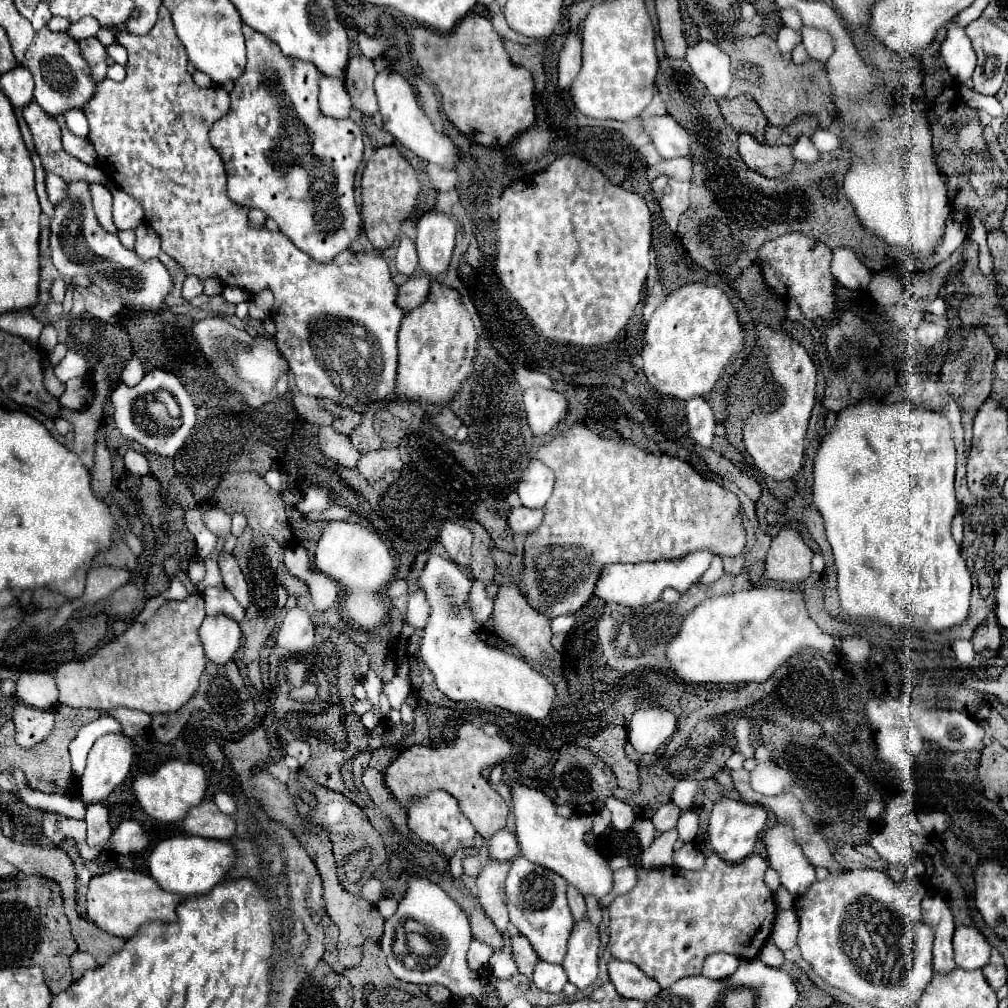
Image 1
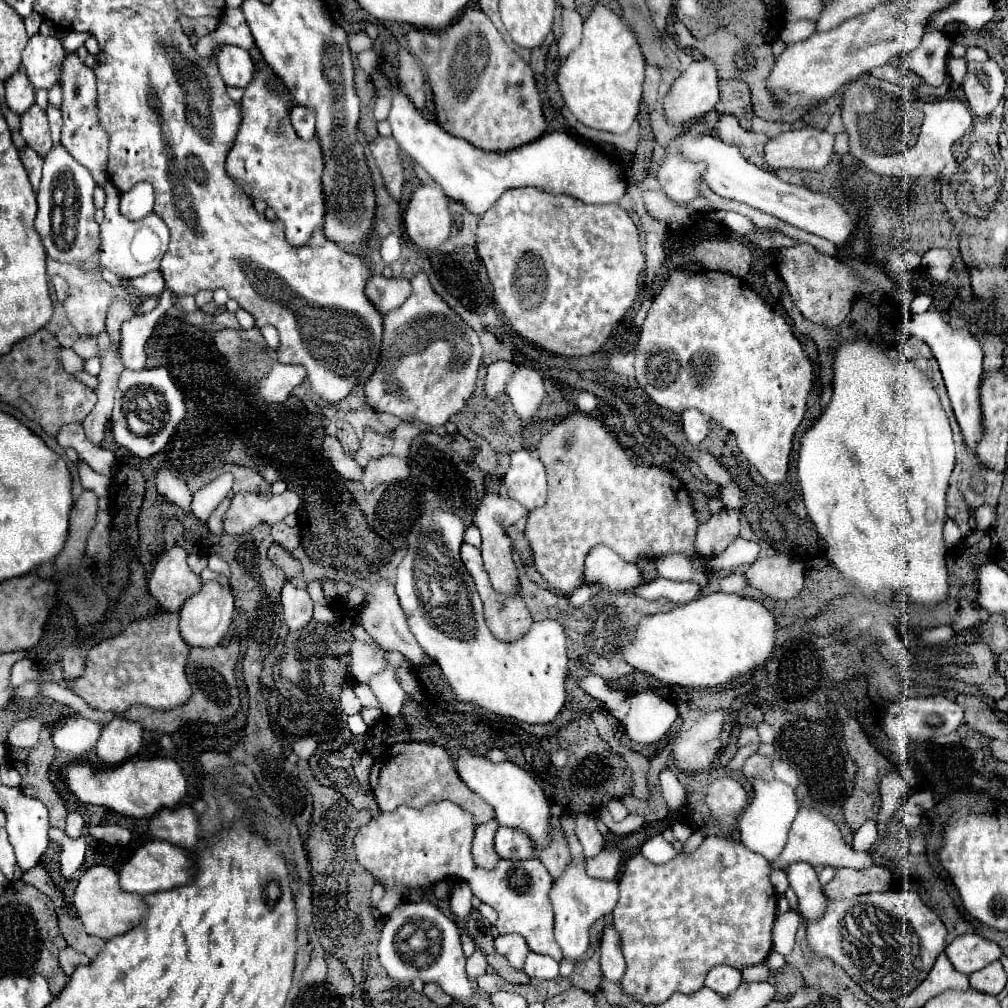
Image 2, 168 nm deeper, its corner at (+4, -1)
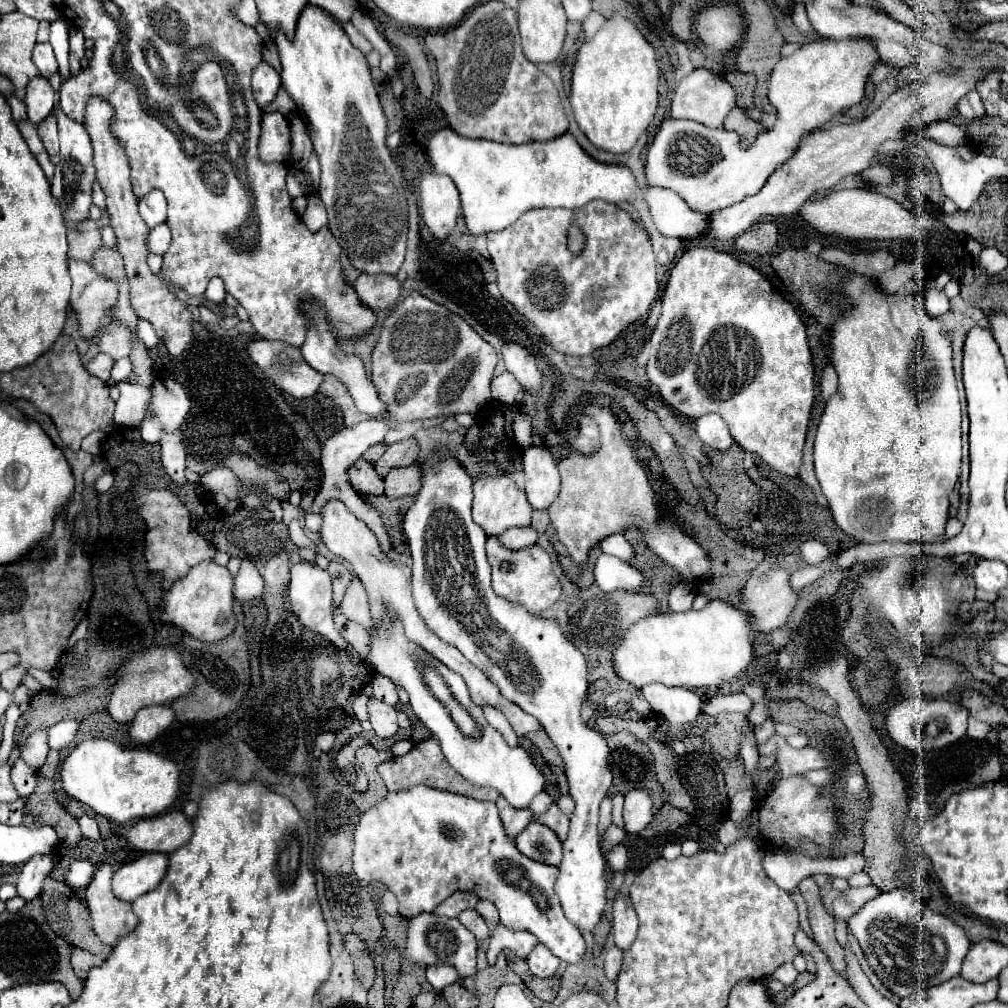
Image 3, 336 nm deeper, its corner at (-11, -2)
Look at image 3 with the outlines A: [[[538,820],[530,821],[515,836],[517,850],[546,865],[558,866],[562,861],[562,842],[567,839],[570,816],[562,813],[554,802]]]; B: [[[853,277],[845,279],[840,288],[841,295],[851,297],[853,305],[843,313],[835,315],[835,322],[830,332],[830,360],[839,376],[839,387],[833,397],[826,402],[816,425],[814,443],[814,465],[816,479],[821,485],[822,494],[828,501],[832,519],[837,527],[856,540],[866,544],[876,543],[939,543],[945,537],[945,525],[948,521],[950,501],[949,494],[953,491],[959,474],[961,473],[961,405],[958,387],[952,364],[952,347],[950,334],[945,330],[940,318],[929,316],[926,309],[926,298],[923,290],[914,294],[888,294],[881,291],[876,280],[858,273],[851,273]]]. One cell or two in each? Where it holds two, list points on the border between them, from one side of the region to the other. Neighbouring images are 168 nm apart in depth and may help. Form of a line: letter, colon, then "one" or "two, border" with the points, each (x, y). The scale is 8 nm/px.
A: two, border (538, 821), (542, 822), (561, 842)
B: one

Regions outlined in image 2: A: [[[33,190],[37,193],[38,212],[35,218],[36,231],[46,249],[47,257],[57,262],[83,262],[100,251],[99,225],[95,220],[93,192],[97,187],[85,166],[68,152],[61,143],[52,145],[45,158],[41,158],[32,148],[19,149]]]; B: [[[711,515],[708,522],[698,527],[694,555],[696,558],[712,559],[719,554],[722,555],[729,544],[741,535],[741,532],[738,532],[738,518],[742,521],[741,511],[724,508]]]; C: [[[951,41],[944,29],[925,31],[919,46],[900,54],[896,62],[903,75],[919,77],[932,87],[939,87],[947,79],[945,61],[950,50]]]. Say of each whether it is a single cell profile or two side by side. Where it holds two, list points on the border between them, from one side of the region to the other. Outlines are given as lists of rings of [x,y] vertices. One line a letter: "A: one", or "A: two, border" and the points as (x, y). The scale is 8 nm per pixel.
A: two, border (44, 159), (42, 162), (41, 178), (36, 192)
B: one
C: one

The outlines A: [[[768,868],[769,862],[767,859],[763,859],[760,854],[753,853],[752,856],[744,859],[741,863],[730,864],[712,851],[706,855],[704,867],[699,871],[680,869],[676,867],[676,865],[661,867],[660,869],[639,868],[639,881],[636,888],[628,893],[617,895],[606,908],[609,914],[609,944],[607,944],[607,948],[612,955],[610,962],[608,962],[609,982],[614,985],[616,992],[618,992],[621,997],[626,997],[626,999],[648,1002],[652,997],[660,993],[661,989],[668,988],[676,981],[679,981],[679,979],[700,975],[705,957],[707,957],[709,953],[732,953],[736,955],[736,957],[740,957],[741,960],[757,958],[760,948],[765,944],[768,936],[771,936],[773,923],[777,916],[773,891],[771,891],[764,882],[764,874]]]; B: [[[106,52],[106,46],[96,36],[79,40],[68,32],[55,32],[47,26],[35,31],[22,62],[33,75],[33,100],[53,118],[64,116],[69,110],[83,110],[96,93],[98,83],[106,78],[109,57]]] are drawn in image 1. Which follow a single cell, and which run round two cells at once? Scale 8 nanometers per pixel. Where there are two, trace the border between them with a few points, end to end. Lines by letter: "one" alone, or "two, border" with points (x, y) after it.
A: two, border (612, 958), (615, 957), (618, 960), (629, 961), (635, 964), (651, 976), (661, 988)
B: two, border (79, 40), (80, 54), (87, 63), (91, 76), (98, 82)

